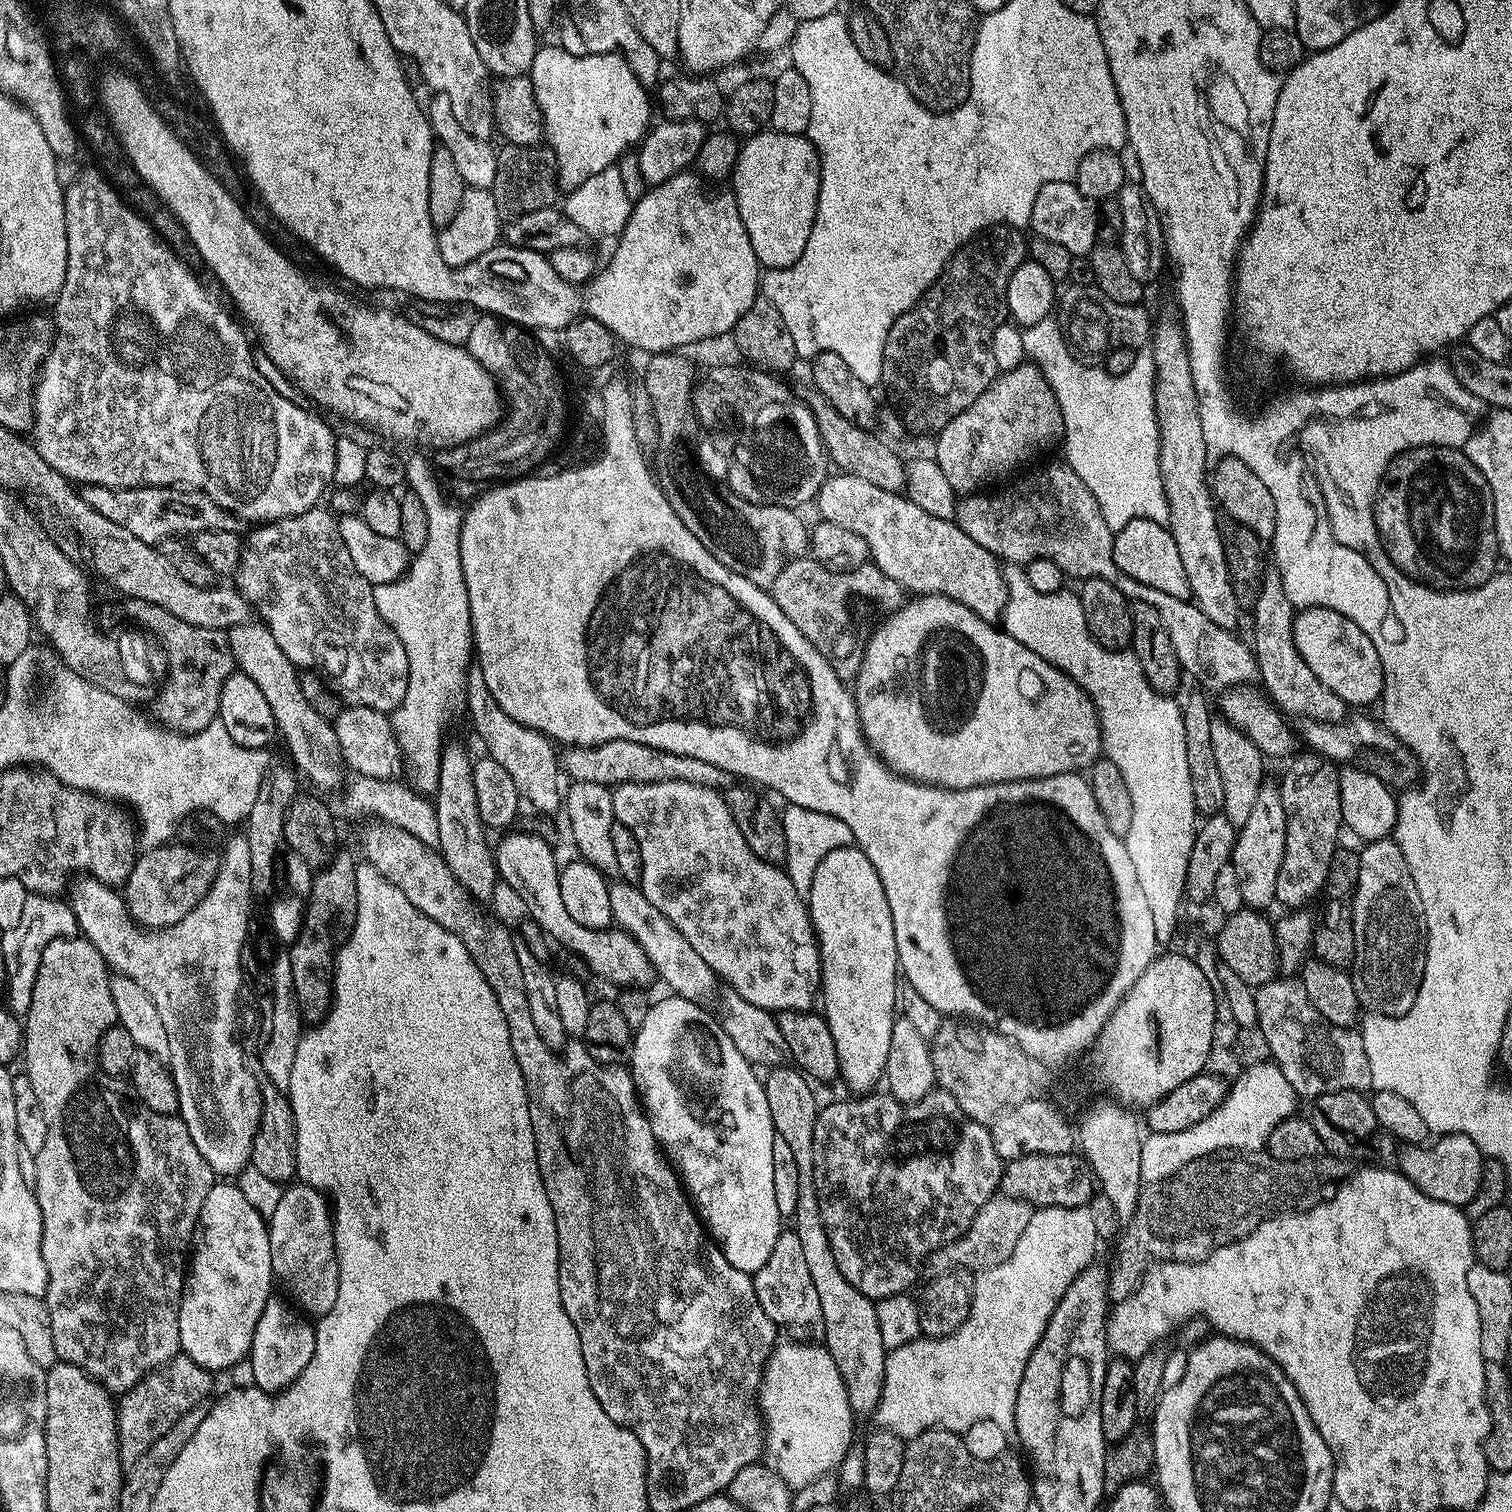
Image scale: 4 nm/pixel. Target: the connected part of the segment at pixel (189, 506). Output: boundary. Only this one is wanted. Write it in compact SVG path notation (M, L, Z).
M86 484L78 494L102 518L110 518L110 522L118 522L122 530L130 530L134 538L142 542L158 546L164 540L183 537L184 524L188 528L203 530L205 528L221 528L227 532L236 532L238 521L225 508L219 508L204 492L185 490L180 486L170 488L107 488L97 484Z

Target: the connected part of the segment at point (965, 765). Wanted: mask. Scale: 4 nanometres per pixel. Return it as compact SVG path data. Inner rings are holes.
M921 596L909 599L896 612L890 612L879 624L868 640L862 658L860 675L854 681L856 709L860 719L860 729L864 738L878 755L886 767L905 780L914 780L918 784L933 784L936 788L973 788L983 784L1001 784L1015 780L1037 780L1054 774L1080 772L1091 769L1101 759L1100 719L1096 713L1094 702L1076 685L1066 673L1049 667L1042 657L1020 644L1010 633L993 626L989 621L972 616L962 602L952 602L945 596Z

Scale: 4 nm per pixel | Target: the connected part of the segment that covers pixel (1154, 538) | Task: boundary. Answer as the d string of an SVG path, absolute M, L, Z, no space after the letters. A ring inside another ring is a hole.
M1146 518L1125 520L1122 528L1114 532L1112 545L1114 562L1122 574L1134 578L1134 582L1142 582L1142 586L1154 586L1154 590L1162 590L1162 594L1171 594L1173 598L1193 599L1190 578L1186 578L1178 545L1165 525Z

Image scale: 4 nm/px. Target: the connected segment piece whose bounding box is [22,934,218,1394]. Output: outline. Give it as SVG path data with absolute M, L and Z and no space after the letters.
M79 934L54 938L54 942L50 942L50 946L46 946L46 950L42 950L40 955L30 1006L22 1020L22 1072L30 1078L30 1086L34 1086L34 1095L38 1097L38 1102L42 1105L42 1114L46 1117L46 1142L42 1142L42 1150L34 1153L34 1191L42 1214L42 1262L46 1264L48 1275L48 1285L42 1299L44 1309L48 1311L48 1329L52 1335L52 1349L56 1352L57 1361L78 1366L87 1376L100 1383L109 1394L129 1392L155 1368L160 1368L181 1355L178 1314L186 1279L186 1257L198 1231L200 1211L206 1202L206 1194L210 1194L213 1184L218 1180L210 1162L206 1162L206 1158L202 1158L198 1151L198 1146L194 1146L194 1138L190 1138L190 1130L186 1130L179 1115L167 1116L150 1110L140 1103L127 1079L106 1074L97 1064L96 1050L100 1047L102 1034L106 1034L106 1030L113 1028L116 1023L114 994L110 994L110 969L102 954L98 954L95 946Z

